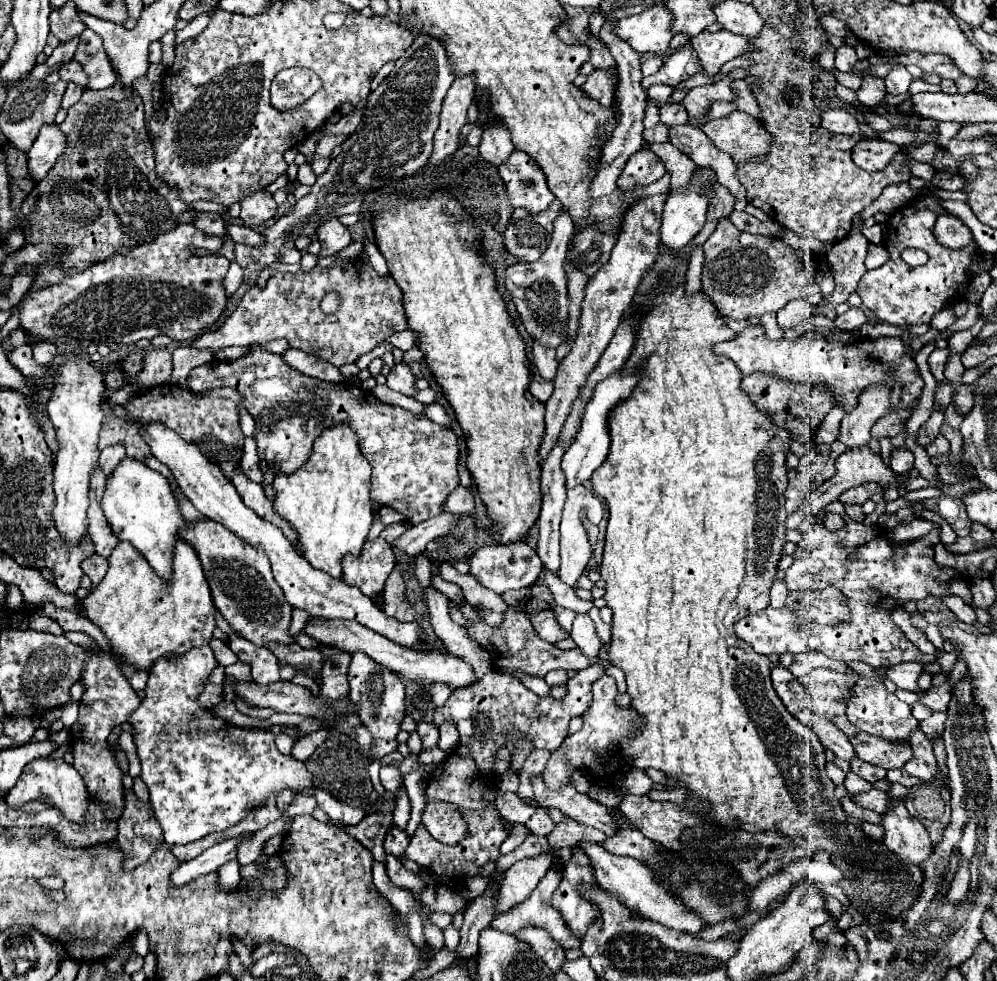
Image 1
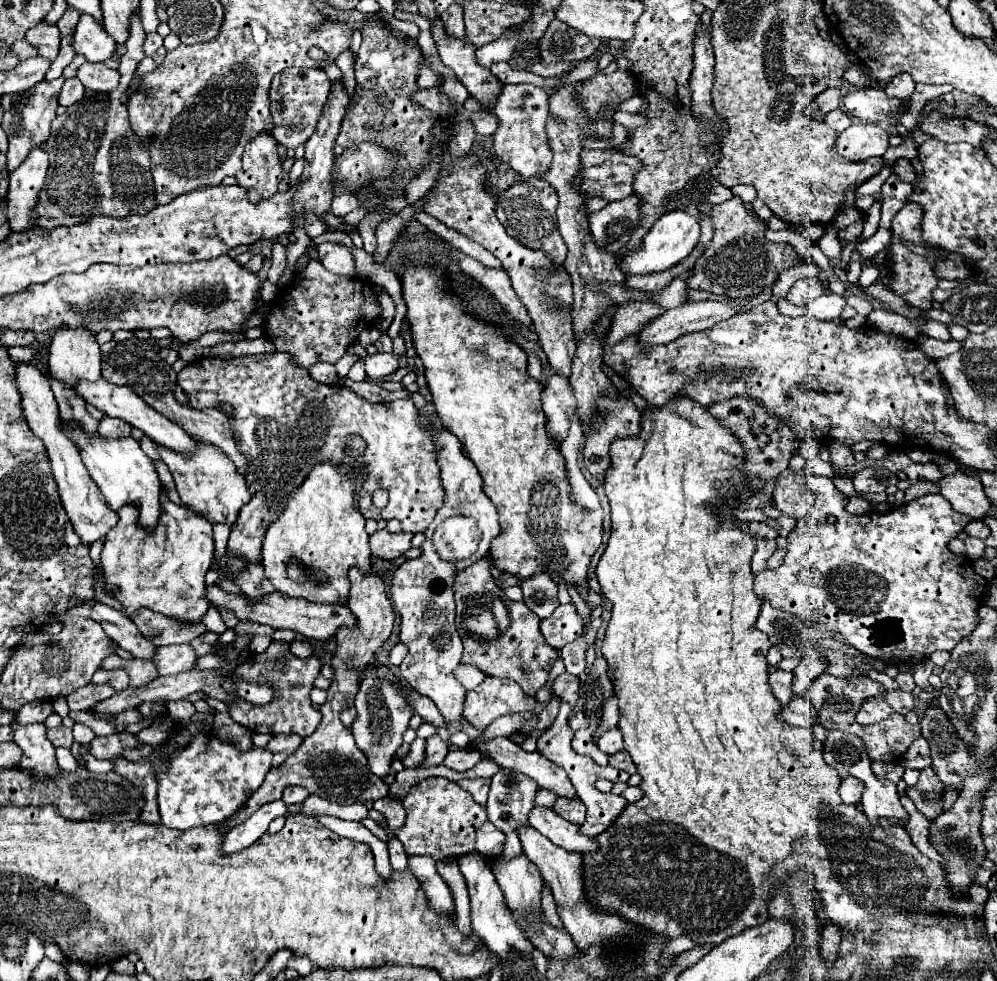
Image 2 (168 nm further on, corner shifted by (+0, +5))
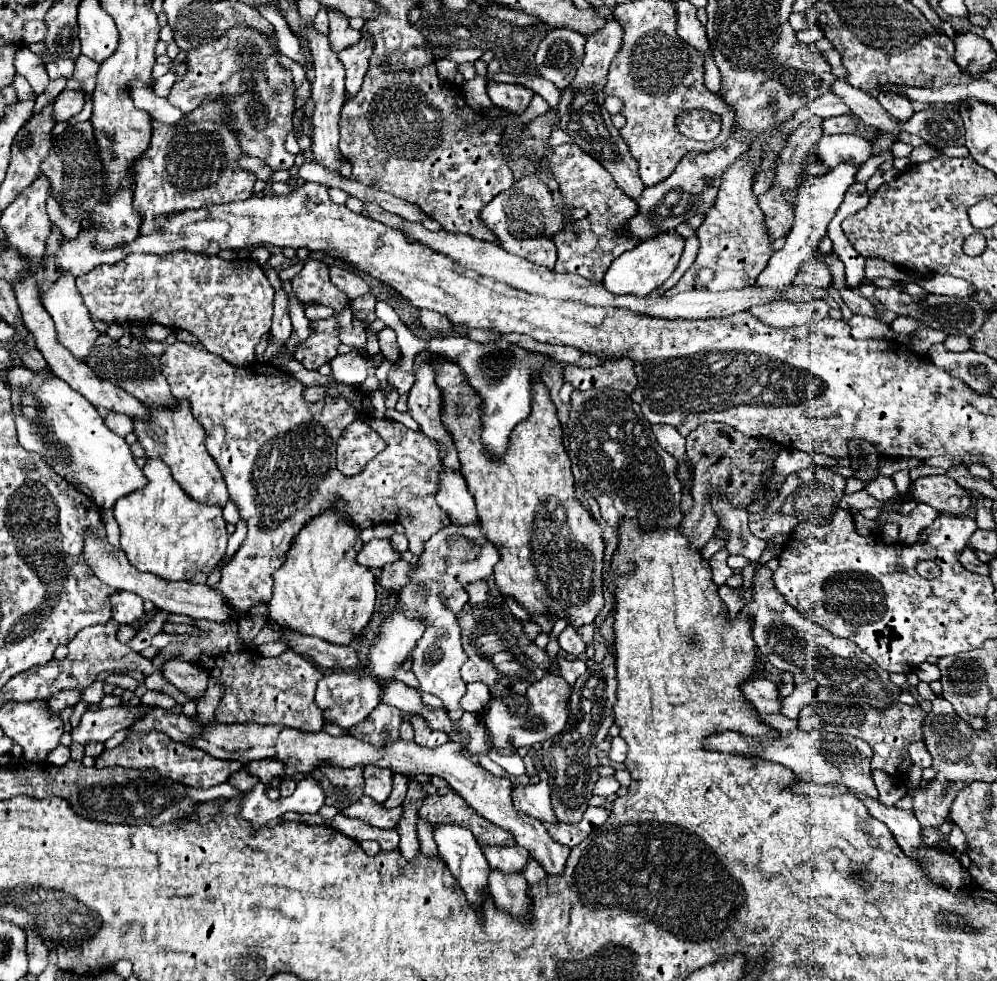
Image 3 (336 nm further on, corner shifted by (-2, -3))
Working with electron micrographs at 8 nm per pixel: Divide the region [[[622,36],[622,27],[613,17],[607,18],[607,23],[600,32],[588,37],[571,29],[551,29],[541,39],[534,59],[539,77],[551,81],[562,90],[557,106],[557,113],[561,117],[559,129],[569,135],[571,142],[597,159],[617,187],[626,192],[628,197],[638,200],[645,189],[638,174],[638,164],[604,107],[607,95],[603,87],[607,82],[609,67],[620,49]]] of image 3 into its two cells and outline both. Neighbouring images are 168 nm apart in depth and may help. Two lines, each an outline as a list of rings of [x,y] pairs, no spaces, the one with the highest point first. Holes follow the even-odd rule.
[[[613,17],[607,18],[605,27],[586,39],[585,54],[581,67],[578,67],[576,76],[566,88],[562,90],[557,113],[559,114],[559,129],[569,135],[569,139],[584,152],[597,159],[602,167],[606,168],[613,182],[631,199],[641,198],[644,185],[638,174],[638,164],[630,154],[628,144],[618,133],[612,123],[611,115],[606,111],[604,102],[606,93],[603,90],[607,82],[609,67],[617,56],[622,43],[623,30]]]
[[[551,29],[541,39],[536,54],[535,67],[539,77],[551,81],[563,90],[572,82],[585,54],[584,35],[571,29]]]

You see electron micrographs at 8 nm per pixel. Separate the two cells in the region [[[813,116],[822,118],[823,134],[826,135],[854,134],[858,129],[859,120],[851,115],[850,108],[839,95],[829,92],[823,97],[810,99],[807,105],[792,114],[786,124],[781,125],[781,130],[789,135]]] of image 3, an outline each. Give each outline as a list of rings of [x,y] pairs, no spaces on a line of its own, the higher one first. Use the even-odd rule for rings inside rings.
[[[829,92],[823,97],[815,97],[807,102],[794,112],[787,120],[786,124],[781,125],[781,130],[784,134],[791,134],[791,132],[798,130],[801,124],[806,122],[807,119],[818,116],[818,118],[828,119],[829,117],[839,117],[842,115],[851,114],[850,108],[839,98],[839,95]]]
[[[842,115],[823,119],[823,134],[841,135],[854,134],[858,129],[859,120],[854,115]]]

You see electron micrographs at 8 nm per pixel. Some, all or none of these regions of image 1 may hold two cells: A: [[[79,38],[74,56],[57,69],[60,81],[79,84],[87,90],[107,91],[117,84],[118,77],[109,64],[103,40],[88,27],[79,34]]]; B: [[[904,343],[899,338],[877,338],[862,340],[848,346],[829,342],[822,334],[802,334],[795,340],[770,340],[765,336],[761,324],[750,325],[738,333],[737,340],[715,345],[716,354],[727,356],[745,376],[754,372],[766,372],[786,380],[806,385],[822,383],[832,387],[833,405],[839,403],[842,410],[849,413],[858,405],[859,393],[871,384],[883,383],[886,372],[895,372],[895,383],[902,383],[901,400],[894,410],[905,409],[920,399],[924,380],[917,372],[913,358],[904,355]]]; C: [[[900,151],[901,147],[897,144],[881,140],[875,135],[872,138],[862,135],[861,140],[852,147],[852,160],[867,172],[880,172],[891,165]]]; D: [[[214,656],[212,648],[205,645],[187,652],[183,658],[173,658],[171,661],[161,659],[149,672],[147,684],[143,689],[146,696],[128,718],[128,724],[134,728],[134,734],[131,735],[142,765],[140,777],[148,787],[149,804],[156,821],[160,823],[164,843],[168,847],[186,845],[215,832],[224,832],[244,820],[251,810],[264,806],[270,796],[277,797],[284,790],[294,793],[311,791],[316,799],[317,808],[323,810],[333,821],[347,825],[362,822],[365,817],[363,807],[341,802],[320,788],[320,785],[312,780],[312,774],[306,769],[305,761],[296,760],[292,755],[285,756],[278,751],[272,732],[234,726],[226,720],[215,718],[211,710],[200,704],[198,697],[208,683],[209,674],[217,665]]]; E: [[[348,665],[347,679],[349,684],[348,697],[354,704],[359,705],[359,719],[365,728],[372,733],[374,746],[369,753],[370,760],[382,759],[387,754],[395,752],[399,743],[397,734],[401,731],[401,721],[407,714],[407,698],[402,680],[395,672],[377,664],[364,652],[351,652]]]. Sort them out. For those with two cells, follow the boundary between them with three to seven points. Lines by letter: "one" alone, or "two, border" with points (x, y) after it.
A: two, border (73, 56), (86, 76), (85, 86)
B: one
C: one
D: one
E: one

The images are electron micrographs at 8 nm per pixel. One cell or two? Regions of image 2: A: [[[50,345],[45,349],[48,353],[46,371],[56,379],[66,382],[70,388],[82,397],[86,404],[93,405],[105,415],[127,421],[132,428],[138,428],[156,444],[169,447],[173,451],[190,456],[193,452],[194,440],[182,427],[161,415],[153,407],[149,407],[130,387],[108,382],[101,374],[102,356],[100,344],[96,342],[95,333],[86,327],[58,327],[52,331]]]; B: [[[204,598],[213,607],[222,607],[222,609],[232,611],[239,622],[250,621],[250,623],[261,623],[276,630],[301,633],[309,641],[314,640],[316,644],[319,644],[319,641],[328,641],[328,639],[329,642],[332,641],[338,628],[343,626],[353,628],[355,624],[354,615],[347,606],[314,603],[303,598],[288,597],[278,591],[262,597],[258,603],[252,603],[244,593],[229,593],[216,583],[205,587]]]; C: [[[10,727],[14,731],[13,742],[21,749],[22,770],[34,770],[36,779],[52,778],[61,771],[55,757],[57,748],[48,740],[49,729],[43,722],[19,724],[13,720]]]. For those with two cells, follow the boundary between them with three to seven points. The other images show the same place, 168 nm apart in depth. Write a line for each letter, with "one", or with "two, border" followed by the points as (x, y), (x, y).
A: two, border (101, 377), (95, 380), (80, 378), (75, 383), (75, 389)
B: one
C: one

